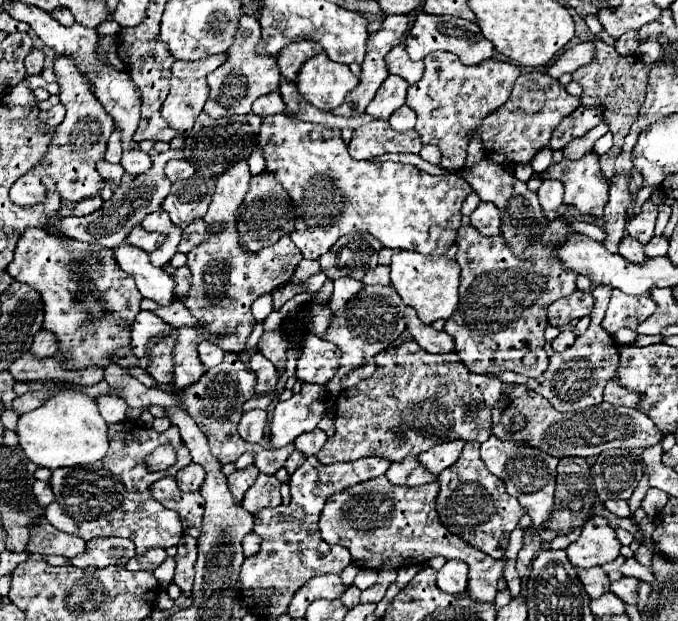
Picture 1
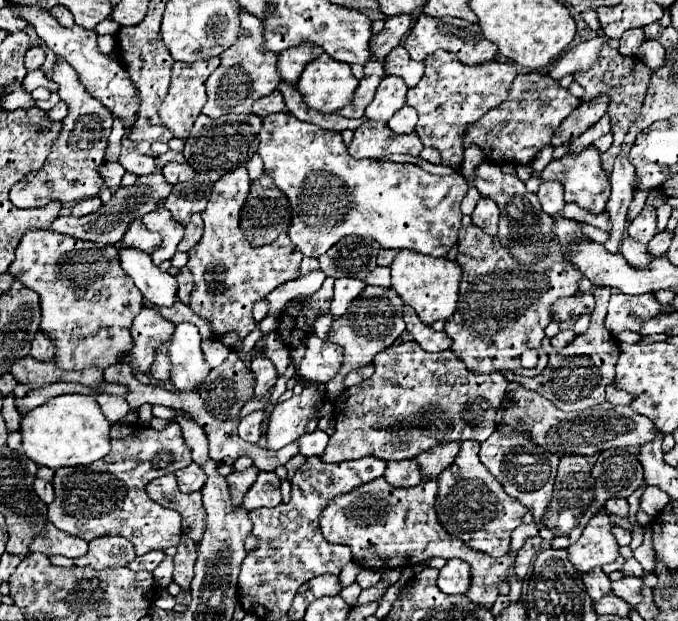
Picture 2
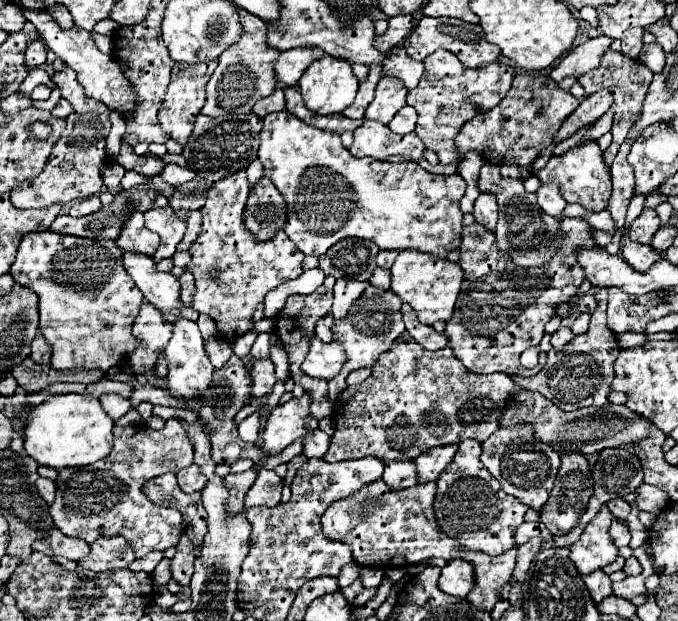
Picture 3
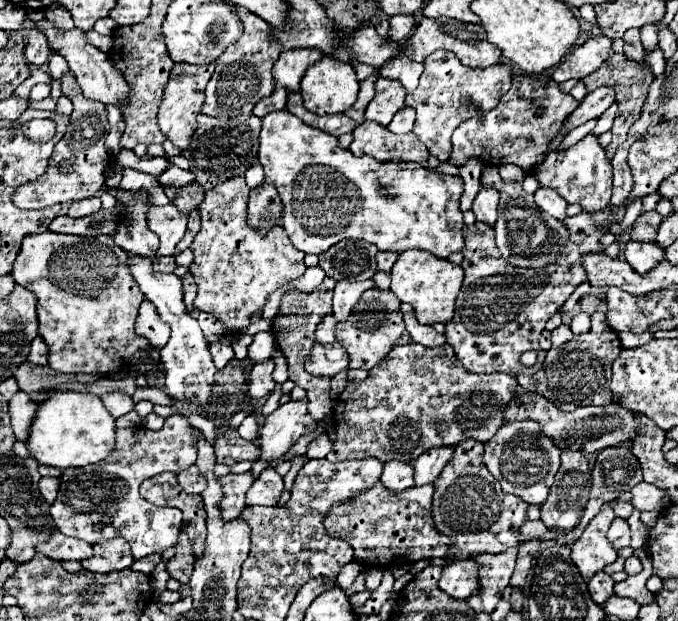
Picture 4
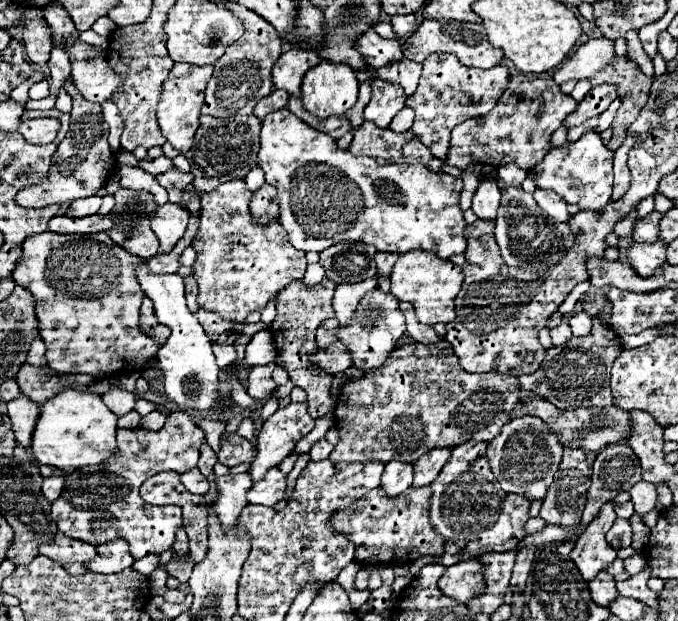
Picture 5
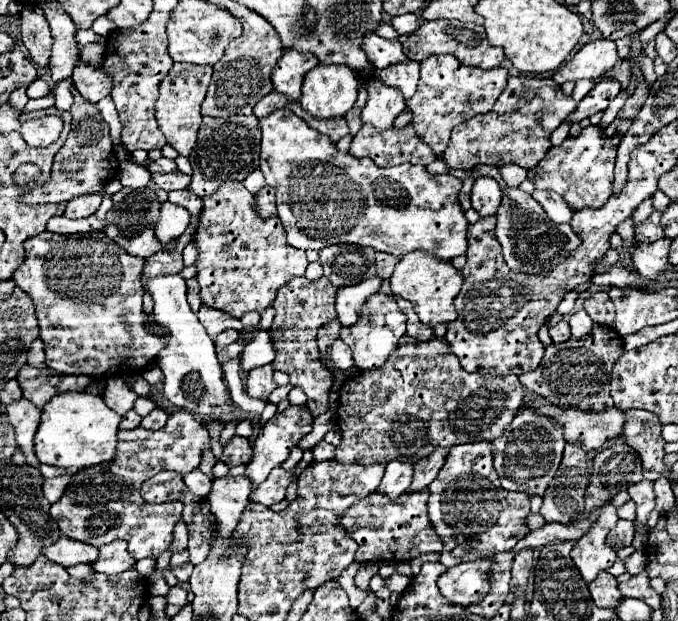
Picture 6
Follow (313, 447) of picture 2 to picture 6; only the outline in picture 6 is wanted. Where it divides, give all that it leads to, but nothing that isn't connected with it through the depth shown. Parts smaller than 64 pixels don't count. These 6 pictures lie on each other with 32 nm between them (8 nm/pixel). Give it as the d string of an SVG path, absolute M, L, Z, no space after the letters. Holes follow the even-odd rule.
M326 440L318 442L318 444L312 448L312 456L314 456L314 460L318 460L318 462L320 462L320 460L330 460L332 454L334 454L334 446L328 444Z

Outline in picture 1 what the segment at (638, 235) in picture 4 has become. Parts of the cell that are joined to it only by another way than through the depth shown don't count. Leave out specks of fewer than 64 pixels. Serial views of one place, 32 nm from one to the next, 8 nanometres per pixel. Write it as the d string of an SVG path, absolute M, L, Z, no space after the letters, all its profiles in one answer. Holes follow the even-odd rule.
M650 200L642 204L640 212L634 214L630 220L628 220L628 234L638 238L642 244L648 244L652 238L654 238L654 224L656 224L656 218L658 218L658 206L652 204Z

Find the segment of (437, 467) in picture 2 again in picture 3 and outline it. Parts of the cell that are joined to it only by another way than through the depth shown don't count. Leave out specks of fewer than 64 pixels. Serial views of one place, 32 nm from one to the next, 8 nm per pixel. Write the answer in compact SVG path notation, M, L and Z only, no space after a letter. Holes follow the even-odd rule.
M448 444L448 446L436 446L436 448L430 448L428 452L422 452L416 458L420 482L436 480L442 474L442 470L452 462L452 458L456 456L456 450L458 450L458 444Z

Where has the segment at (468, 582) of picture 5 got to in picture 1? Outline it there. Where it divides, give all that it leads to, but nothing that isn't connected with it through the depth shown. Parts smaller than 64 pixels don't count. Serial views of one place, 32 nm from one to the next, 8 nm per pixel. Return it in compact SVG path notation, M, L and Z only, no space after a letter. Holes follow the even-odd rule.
M446 560L446 564L438 570L438 586L448 594L466 592L468 582L468 566L460 560Z

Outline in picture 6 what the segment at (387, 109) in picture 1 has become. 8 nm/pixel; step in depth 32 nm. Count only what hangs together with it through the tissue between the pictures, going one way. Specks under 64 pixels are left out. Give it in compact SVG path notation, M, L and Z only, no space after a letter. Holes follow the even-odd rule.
M368 80L368 104L362 110L362 122L372 124L378 130L388 130L394 124L394 118L406 108L404 96L398 88L388 88L380 80Z

